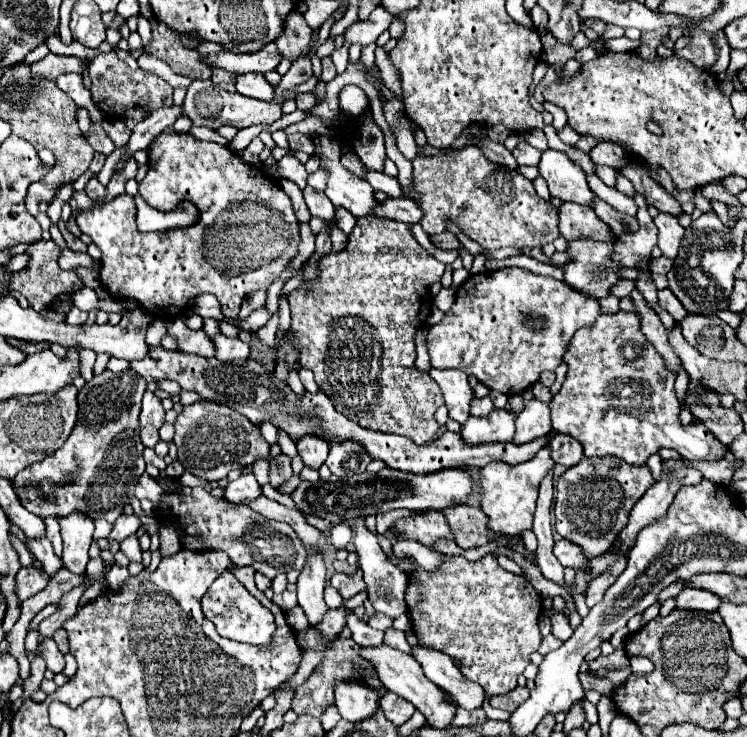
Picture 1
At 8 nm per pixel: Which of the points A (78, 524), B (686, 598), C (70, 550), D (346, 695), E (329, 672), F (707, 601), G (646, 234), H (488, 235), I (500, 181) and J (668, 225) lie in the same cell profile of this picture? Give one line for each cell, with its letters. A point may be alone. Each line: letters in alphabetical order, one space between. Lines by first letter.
A C
B F
D
E
G
H I
J

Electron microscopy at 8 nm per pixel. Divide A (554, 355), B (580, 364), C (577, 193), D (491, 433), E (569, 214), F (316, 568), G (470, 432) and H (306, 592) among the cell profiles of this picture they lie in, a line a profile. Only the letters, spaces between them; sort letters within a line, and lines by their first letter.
A
B
C
D G
E
F H

